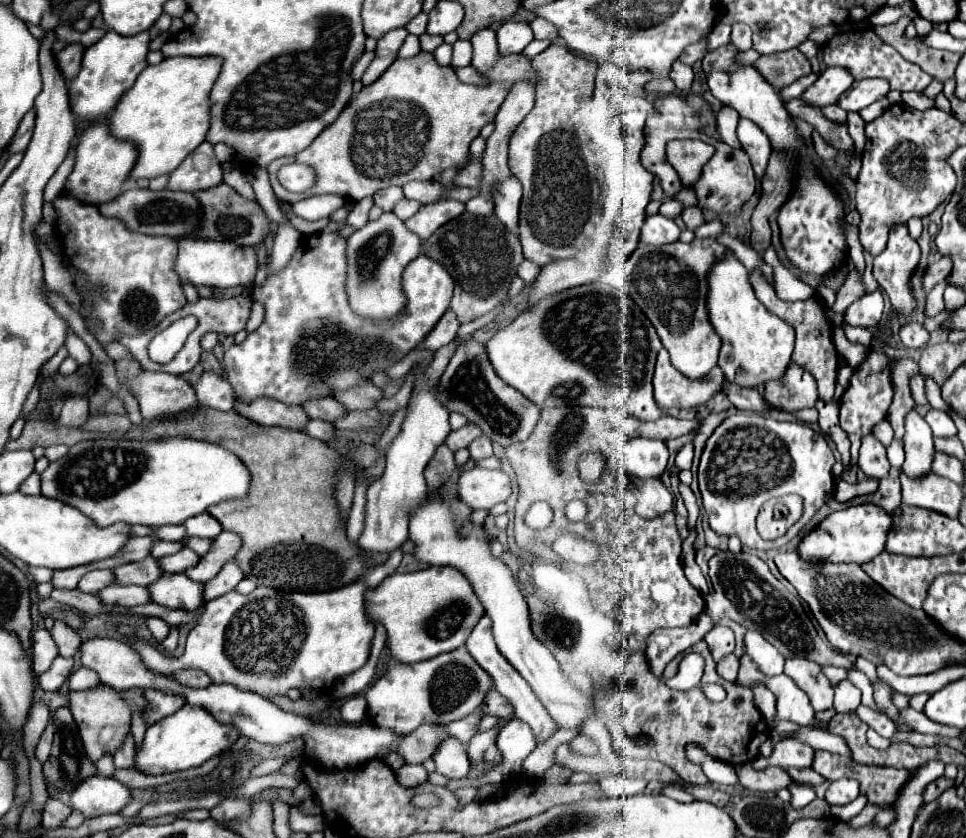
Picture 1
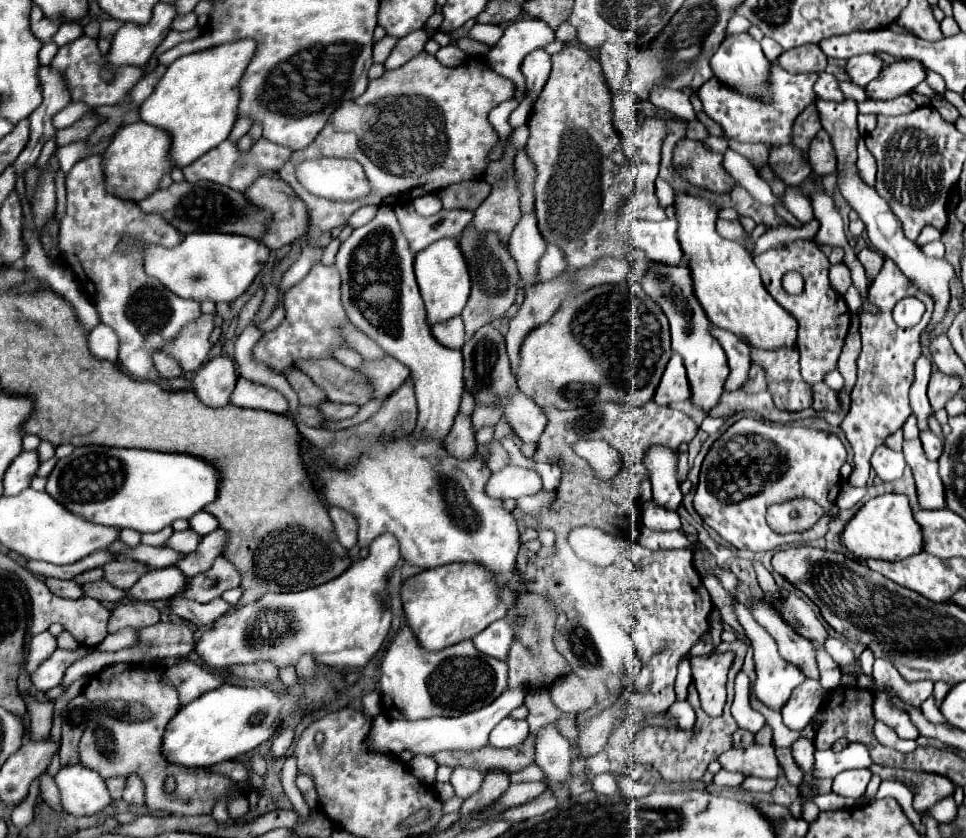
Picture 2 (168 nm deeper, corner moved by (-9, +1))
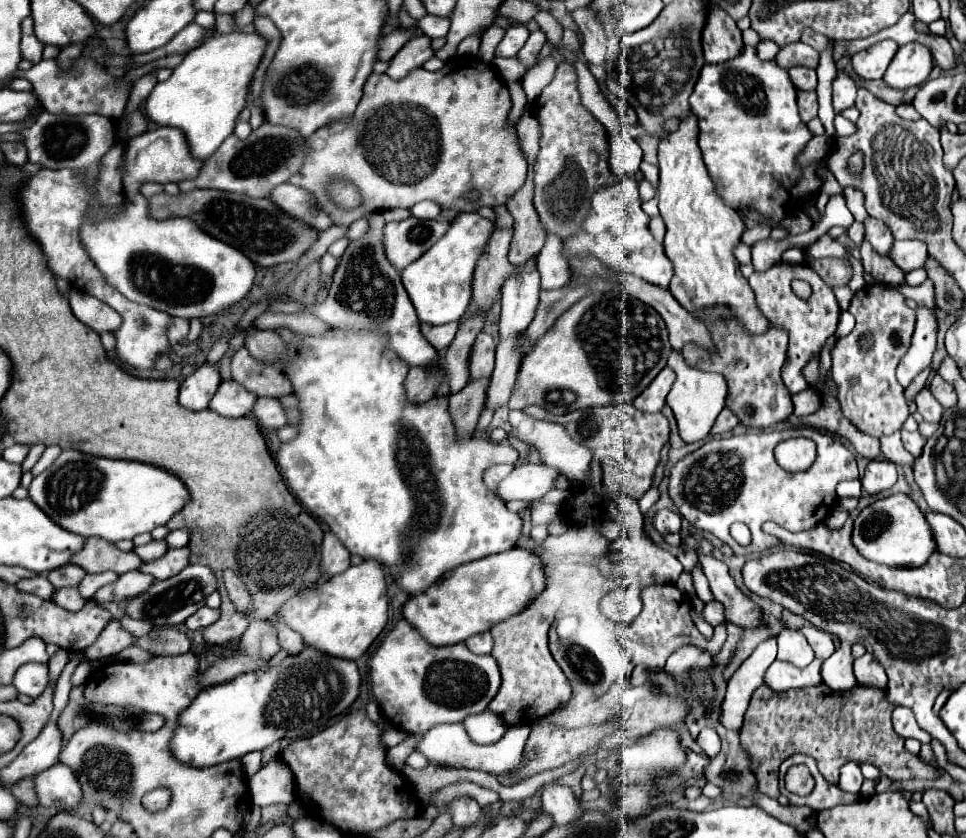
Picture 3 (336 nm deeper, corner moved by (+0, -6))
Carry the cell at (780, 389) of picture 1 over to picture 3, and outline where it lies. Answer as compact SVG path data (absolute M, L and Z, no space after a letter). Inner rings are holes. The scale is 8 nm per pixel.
M705 311L705 315L693 315L709 327L709 335L713 343L717 343L717 351L709 353L697 343L685 343L681 349L687 365L697 367L701 371L717 371L725 377L729 395L727 407L735 413L741 425L745 427L771 427L775 423L783 423L793 413L793 403L787 387L781 381L781 367L787 355L789 337L779 327L769 325L765 335L749 335L741 323L733 323L733 319L725 319L725 311Z

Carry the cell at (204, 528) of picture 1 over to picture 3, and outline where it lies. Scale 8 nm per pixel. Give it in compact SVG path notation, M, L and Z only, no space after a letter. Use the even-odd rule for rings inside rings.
M177 529L177 531L171 531L167 537L165 537L165 543L167 547L185 547L189 543L189 531L187 529Z

